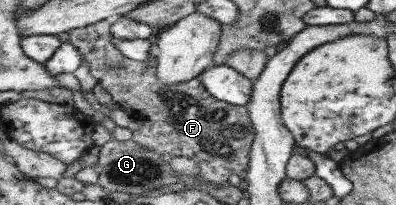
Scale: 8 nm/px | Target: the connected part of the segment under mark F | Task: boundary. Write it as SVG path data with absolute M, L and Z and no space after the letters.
M113 20L73 29L65 40L82 52L92 75L127 113L142 116L145 123L134 131L134 141L145 149L166 158L187 156L200 165L196 189L205 184L223 186L234 173L248 169L256 129L248 106L233 105L211 95L199 78L181 84L167 85L157 76L157 57L137 62L121 53L113 44Z

